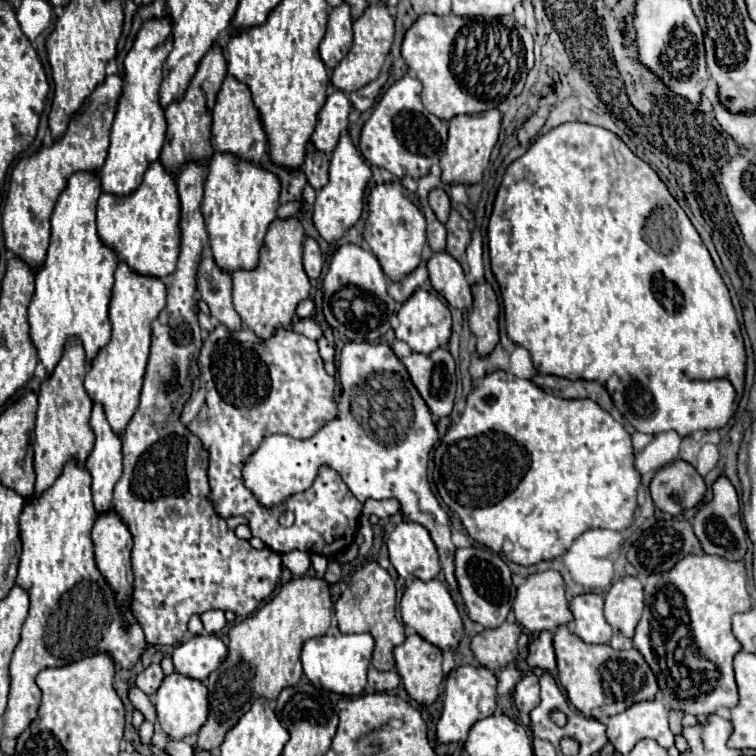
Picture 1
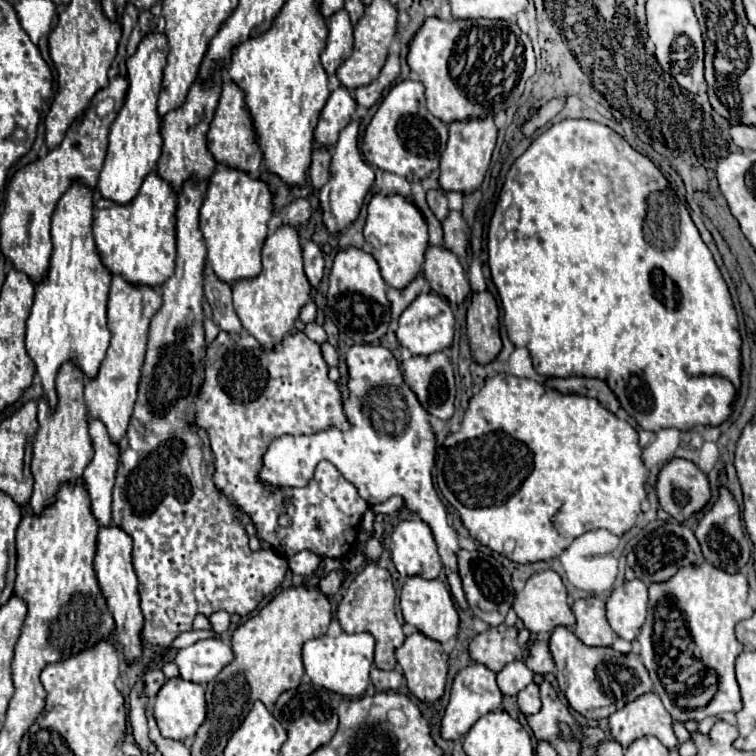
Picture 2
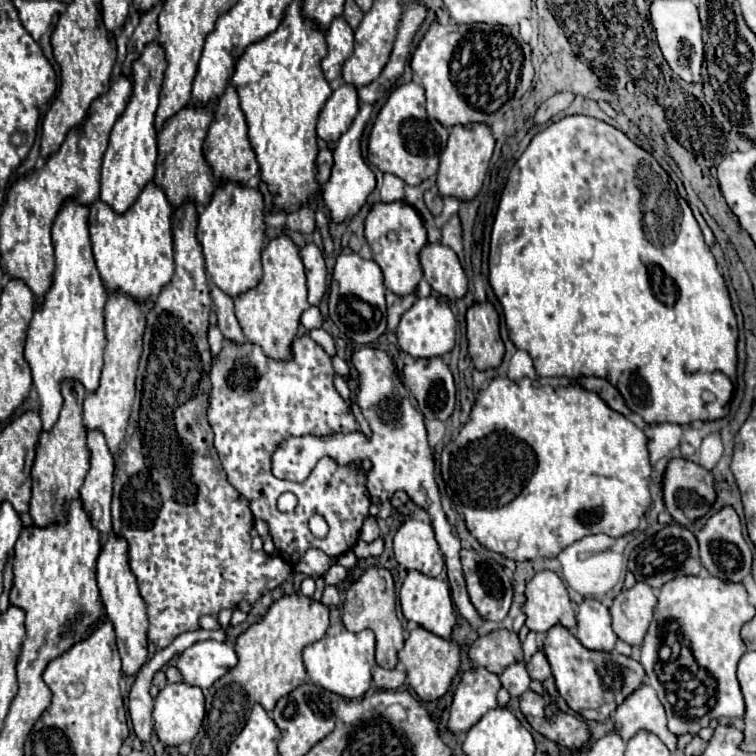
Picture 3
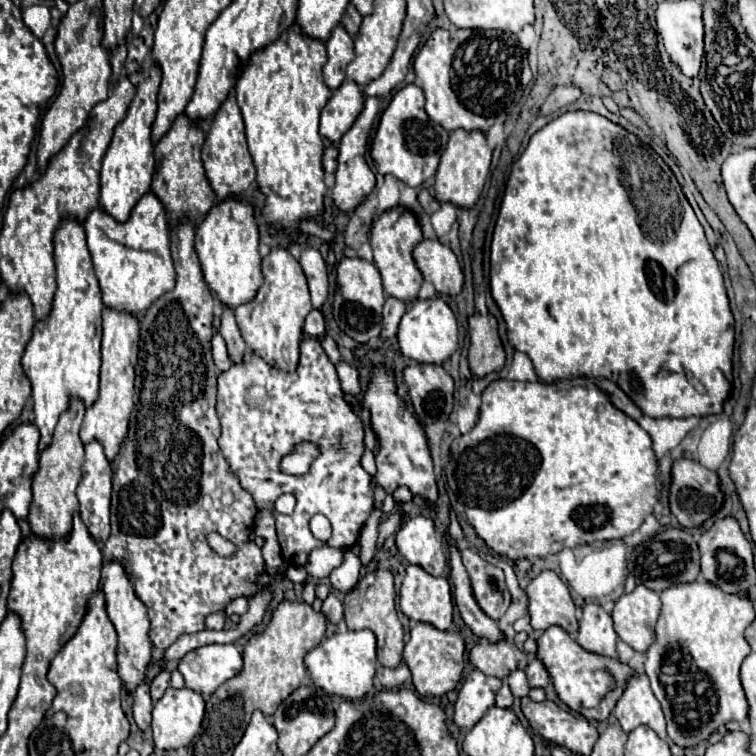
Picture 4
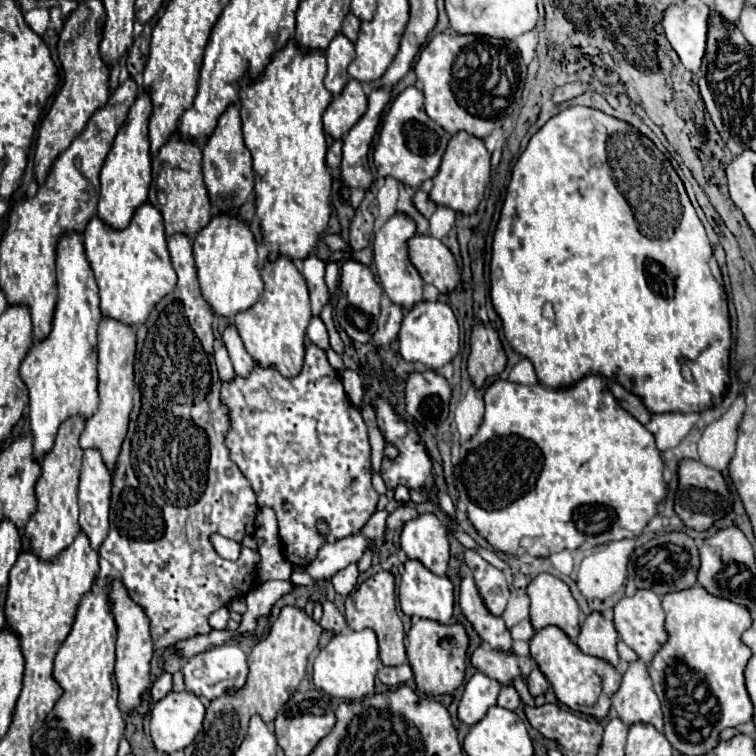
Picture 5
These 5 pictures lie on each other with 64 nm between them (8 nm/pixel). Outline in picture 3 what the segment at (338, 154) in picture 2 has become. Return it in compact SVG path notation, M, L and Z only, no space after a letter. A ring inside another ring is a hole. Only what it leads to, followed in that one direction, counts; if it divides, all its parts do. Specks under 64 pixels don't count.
M362 104L358 116L352 120L350 128L340 136L338 146L334 148L332 174L330 174L330 180L328 180L328 182L324 184L324 188L322 188L322 198L324 198L326 208L330 210L330 220L332 220L334 224L340 224L340 222L356 216L358 210L364 206L368 194L370 194L370 192L374 190L374 186L376 186L376 176L374 176L374 172L370 170L370 166L364 162L362 152L360 152L360 138L362 138L362 132L364 132L366 122L368 122L368 118L370 118L370 112L372 112L372 106L370 106L370 104Z

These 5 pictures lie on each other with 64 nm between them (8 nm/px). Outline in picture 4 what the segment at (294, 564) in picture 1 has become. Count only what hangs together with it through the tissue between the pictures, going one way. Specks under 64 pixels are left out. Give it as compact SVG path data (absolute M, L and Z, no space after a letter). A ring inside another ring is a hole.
M330 546L314 548L308 556L306 566L304 566L308 576L314 578L314 580L328 578L330 572L342 564L342 556L344 556L346 550L350 550L350 548L344 548L344 550L336 550L336 548L330 548Z

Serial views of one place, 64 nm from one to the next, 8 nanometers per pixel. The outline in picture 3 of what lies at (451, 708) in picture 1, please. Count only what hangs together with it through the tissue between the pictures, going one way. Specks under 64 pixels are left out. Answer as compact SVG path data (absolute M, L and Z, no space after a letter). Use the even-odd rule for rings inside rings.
M482 666L470 668L460 676L450 706L448 732L454 736L468 732L490 708L498 708L500 680Z

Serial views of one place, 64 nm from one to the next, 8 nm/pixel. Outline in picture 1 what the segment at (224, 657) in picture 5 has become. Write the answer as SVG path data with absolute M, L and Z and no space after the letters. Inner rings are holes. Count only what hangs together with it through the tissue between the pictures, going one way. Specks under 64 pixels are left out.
M204 632L180 642L174 648L172 660L176 672L196 680L206 680L210 672L218 668L224 656L226 656L226 644L216 634Z

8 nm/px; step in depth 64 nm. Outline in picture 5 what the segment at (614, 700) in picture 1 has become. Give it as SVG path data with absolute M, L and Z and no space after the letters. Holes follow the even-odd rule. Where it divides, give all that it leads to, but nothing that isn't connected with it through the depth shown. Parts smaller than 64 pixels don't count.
M546 626L534 634L530 640L530 656L546 674L556 692L556 698L562 704L596 720L608 716L612 696L618 692L622 680L622 674L610 662L584 654L558 626Z

